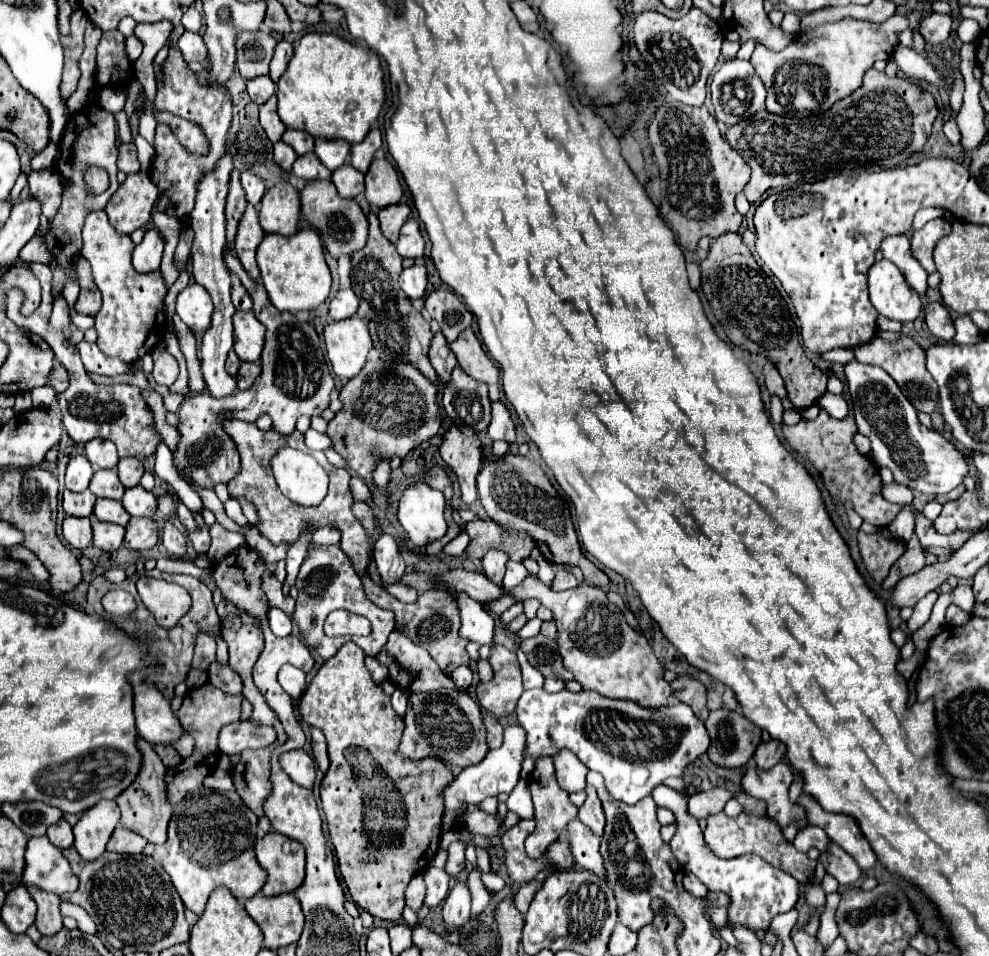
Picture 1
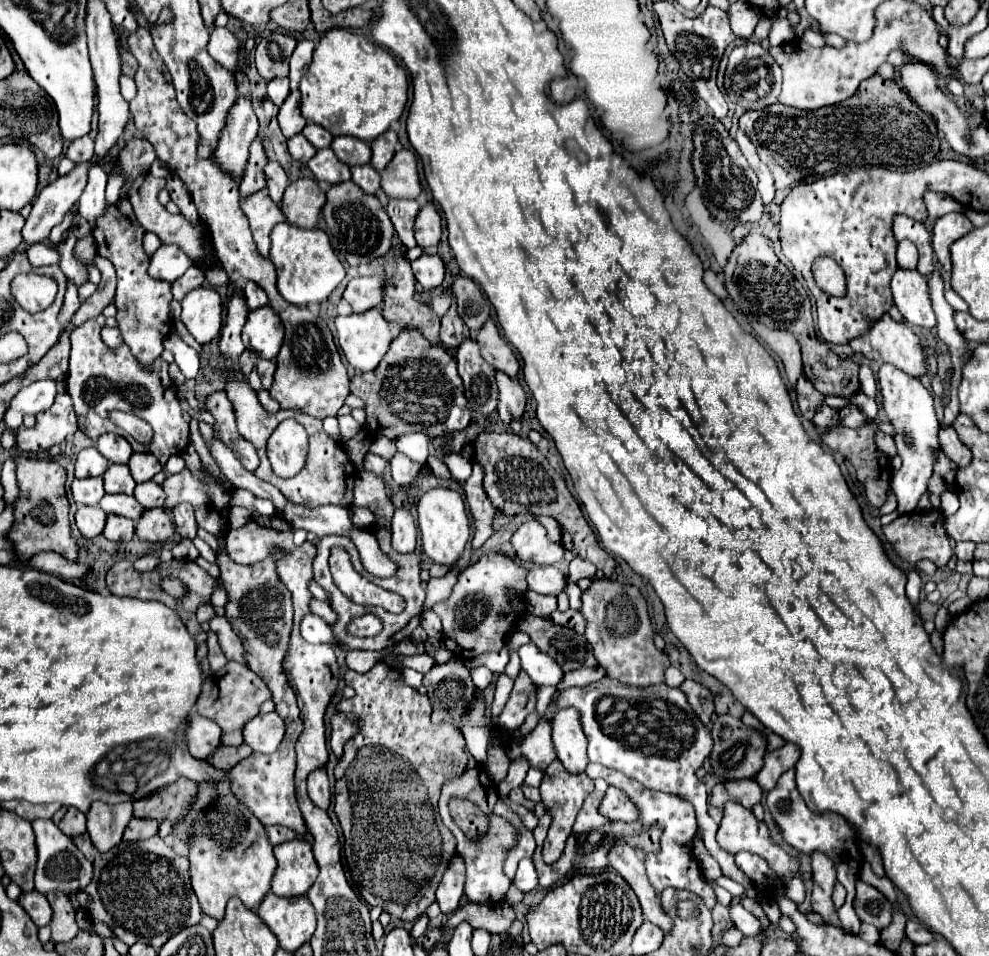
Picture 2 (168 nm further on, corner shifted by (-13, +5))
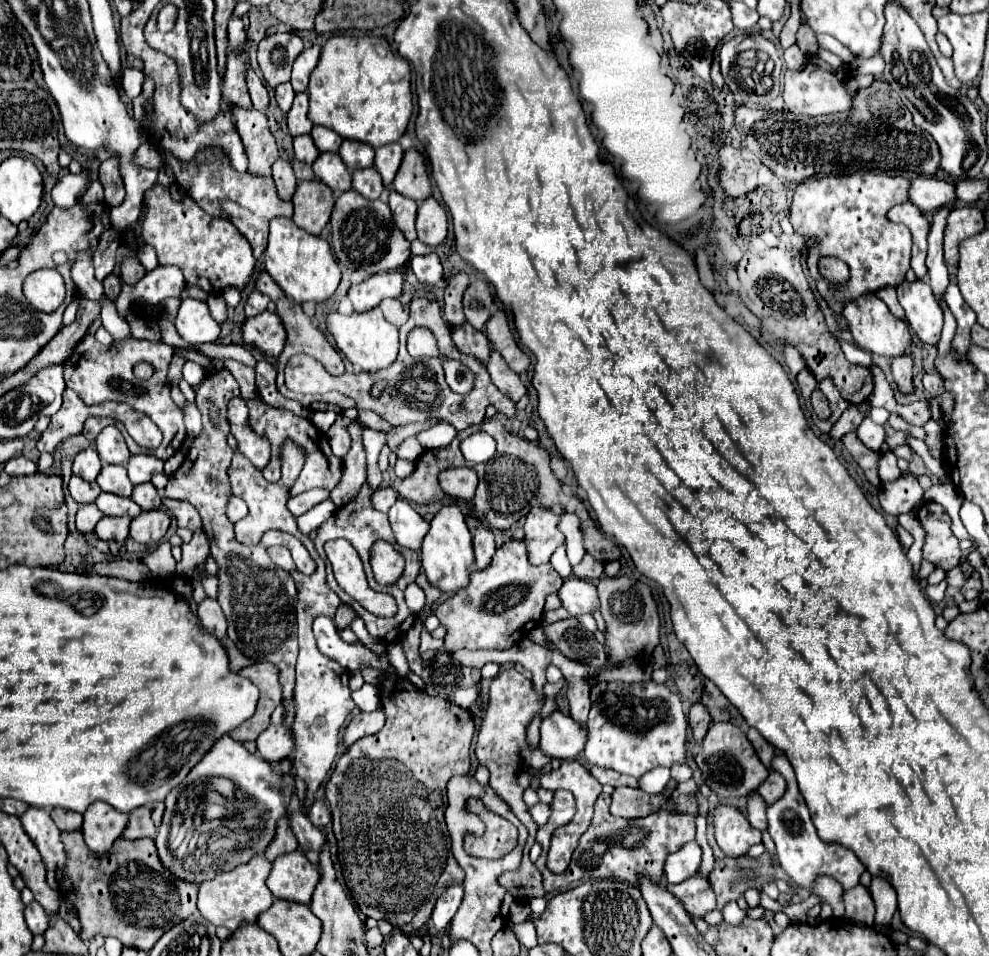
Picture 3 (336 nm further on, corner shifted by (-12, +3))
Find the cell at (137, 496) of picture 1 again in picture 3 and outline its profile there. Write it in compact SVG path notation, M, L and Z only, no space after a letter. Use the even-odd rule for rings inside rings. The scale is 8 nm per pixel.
M145 483L145 485L137 485L133 489L133 497L131 497L143 511L151 511L151 509L159 509L161 507L161 497L157 493L157 489L153 487L153 483Z

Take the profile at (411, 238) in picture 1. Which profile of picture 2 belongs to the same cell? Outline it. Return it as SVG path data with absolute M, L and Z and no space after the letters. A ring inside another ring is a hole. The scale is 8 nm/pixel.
M428 201L418 217L416 217L416 225L414 225L414 233L416 233L416 241L420 247L430 247L430 245L438 245L440 237L442 237L442 217L438 213L438 207Z

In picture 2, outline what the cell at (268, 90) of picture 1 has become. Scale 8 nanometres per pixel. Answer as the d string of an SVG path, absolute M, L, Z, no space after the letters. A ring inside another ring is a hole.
M274 79L268 83L268 95L274 101L274 105L282 105L290 93L288 79Z

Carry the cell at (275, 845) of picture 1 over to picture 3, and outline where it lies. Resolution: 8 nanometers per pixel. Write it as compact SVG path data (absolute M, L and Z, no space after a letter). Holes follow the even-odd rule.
M293 851L279 855L273 861L267 887L277 899L307 905L311 901L311 893L317 881L319 881L319 873L315 865L301 851Z

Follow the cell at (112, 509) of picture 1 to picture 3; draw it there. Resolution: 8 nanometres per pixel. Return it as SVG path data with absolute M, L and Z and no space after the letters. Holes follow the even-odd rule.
M101 493L95 501L97 509L103 511L105 515L127 515L127 517L137 517L143 509L133 501L133 499L125 499L125 497L117 497L117 495L109 495L109 493Z

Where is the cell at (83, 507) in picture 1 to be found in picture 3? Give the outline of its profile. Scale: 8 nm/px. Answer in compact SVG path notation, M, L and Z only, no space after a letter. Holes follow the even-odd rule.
M77 475L71 477L69 481L69 495L79 503L79 505L87 505L93 503L101 493L101 487L97 487L97 483L89 483Z

